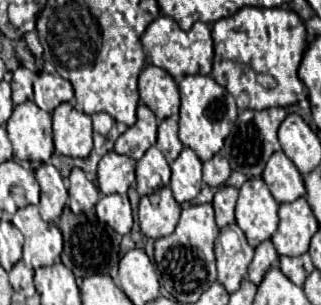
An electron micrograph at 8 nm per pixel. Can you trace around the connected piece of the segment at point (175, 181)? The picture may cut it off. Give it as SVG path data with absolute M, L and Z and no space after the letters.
M183 148L179 158L171 164L169 188L179 204L195 200L201 192L201 160L191 148Z

